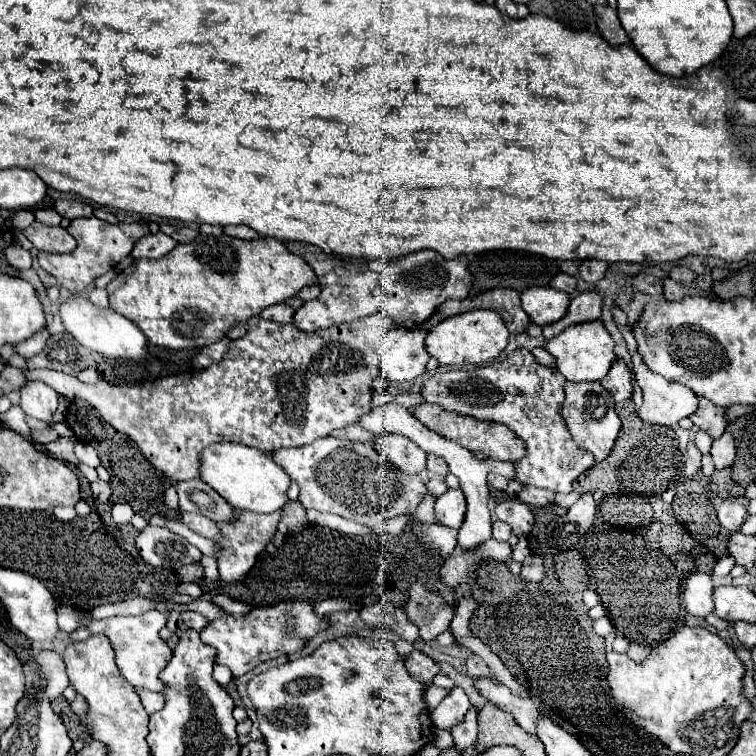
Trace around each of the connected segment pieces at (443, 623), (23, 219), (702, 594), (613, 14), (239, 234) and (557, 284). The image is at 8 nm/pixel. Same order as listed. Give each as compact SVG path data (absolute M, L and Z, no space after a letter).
M416 582L408 588L406 614L418 626L422 640L432 642L438 634L450 628L454 610L442 596L426 590L420 582Z
M18 210L13 218L13 226L17 230L24 230L32 222L35 221L34 212L32 210Z
M694 572L684 588L686 612L698 618L706 618L714 610L712 602L712 578L702 572Z
M596 6L596 16L598 16L598 30L600 30L600 34L612 46L630 44L628 42L628 34L624 34L624 28L620 26L618 12L614 8L610 8L610 6Z
M226 226L224 232L228 236L236 236L236 238L242 238L242 240L256 240L256 238L260 238L260 234L256 234L252 228L246 228L246 226Z
M558 274L554 280L552 280L552 288L558 288L566 294L572 294L576 292L576 278L568 276L568 274Z

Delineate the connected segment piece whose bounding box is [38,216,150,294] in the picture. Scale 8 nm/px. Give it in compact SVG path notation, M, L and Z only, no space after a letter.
M94 216L92 218L76 218L76 220L72 220L70 226L68 226L68 232L78 242L76 250L70 252L70 254L46 254L46 252L40 252L38 254L38 262L70 294L82 294L98 276L106 274L120 260L124 260L132 252L132 246L134 246L134 242L138 238L150 234L148 223L144 221L130 224L110 224L104 222L104 220L98 220Z

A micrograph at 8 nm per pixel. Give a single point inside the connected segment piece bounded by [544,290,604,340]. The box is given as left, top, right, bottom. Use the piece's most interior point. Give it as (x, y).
(587, 306)

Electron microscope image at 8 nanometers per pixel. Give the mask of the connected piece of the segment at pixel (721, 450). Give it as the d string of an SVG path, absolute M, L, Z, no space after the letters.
M724 432L720 438L714 440L710 454L712 454L712 458L714 458L714 466L716 466L716 470L722 470L722 468L732 466L734 458L736 458L734 438L732 438L728 432Z

